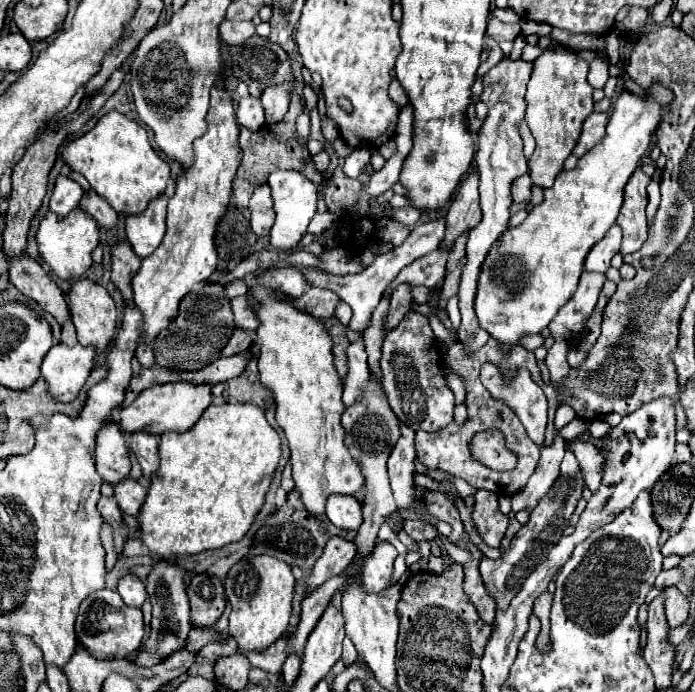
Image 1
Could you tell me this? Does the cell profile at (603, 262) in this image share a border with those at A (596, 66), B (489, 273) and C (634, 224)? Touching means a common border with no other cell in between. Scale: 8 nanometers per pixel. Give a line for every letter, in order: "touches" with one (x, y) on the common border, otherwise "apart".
A: apart
B: touches (595, 244)
C: touches (622, 235)

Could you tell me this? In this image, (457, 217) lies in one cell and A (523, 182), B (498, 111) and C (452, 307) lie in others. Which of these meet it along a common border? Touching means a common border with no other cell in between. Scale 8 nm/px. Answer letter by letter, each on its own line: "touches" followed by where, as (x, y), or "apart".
A: apart
B: touches (479, 202)
C: apart

